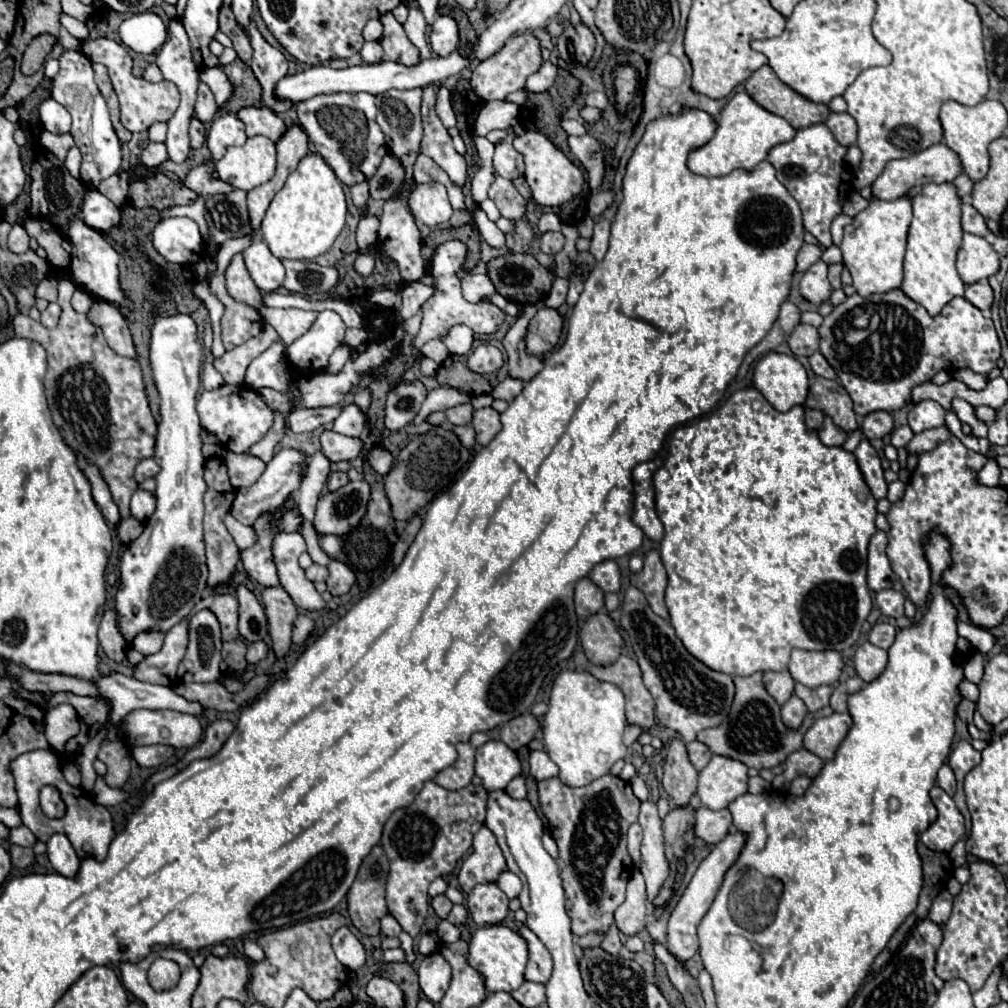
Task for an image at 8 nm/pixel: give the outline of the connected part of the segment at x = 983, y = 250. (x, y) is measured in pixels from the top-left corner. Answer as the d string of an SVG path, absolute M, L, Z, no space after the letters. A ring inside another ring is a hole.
M963 234L963 244L957 254L957 272L965 284L989 278L999 270L999 256L993 246L975 234Z

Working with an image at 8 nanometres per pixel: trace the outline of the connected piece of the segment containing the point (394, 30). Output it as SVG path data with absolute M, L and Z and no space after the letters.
M391 12L381 16L383 24L383 36L381 36L381 46L383 46L383 60L393 60L393 62L405 62L409 66L419 62L419 52L411 44L411 40L405 36L403 26L395 20Z

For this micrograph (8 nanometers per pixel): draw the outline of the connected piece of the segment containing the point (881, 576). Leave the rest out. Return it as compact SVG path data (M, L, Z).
M877 530L877 534L869 542L867 556L867 584L873 592L893 586L895 574L891 570L885 548L887 548L887 534Z

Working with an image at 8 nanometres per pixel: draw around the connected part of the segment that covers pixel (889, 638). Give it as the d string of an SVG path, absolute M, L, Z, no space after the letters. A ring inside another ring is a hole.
M879 622L879 624L875 624L875 626L871 628L871 632L869 632L869 642L875 644L875 646L879 646L879 648L883 648L883 650L887 650L887 648L893 644L893 640L895 640L895 632L897 632L895 626Z

